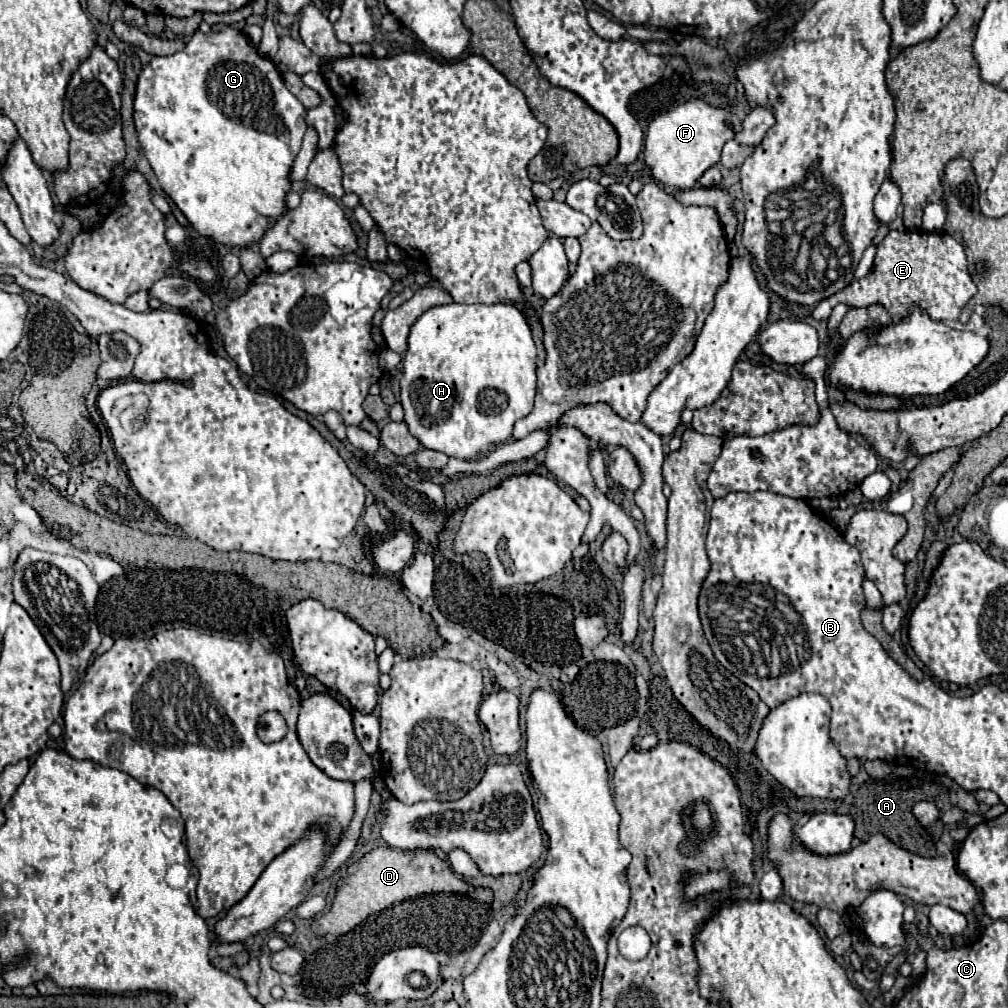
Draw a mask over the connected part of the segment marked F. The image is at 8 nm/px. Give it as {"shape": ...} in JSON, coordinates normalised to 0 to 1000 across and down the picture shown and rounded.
{"shape":[[[688,97],[676,105],[652,115],[640,131],[640,161],[652,181],[664,183],[674,188],[684,188],[691,185],[697,171],[709,165],[715,157],[715,147],[719,141],[727,139],[729,133],[737,129],[733,115],[725,113],[721,107],[711,107],[699,99]]]}

